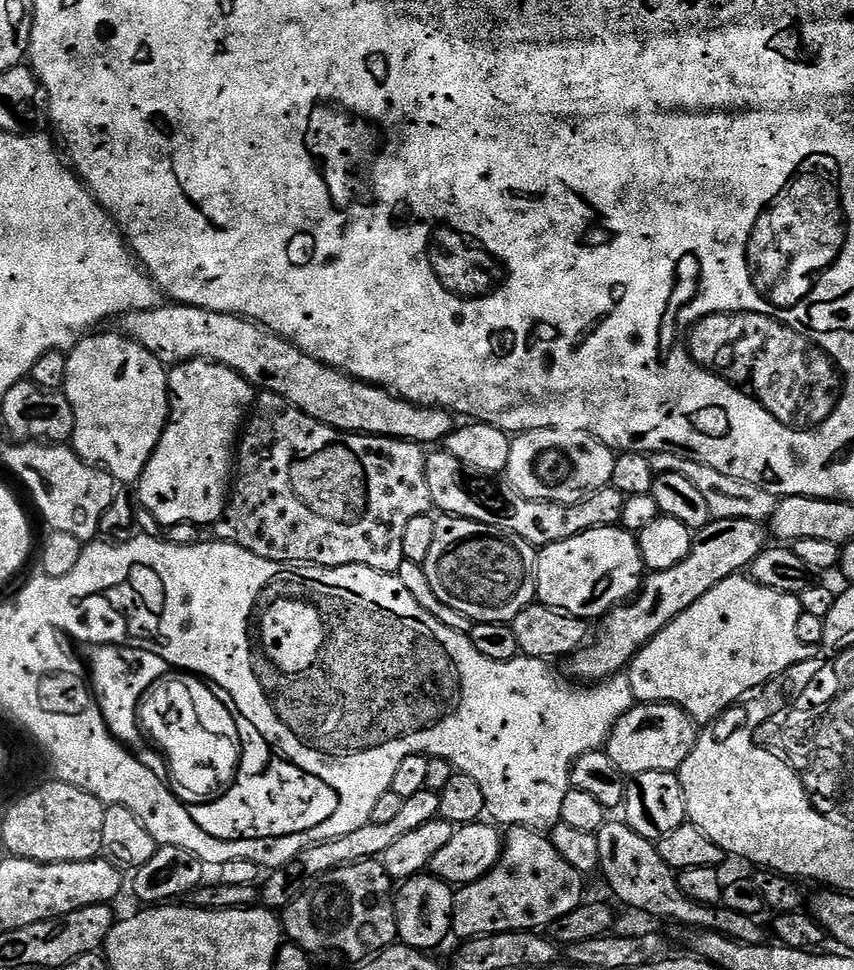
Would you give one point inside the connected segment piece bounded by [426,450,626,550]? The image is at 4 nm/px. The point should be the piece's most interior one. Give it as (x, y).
(455, 489)

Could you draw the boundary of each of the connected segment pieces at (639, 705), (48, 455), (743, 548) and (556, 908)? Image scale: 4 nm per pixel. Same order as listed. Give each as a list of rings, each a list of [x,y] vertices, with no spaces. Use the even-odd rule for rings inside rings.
[[[636,702],[612,727],[606,741],[606,751],[610,762],[614,762],[614,766],[618,766],[618,770],[628,778],[647,772],[679,773],[686,758],[690,758],[697,739],[698,725],[686,714],[686,710],[673,704]]]
[[[12,442],[4,452],[4,464],[28,487],[38,511],[44,515],[47,526],[53,532],[74,534],[82,542],[92,542],[100,536],[102,514],[114,502],[118,491],[118,481],[99,466],[93,466],[76,452],[76,449],[63,444],[41,444],[39,442]]]
[[[709,520],[706,527],[695,533],[690,554],[686,554],[678,566],[645,575],[640,591],[631,602],[618,604],[604,615],[599,621],[600,629],[597,632],[595,629],[583,648],[567,657],[567,675],[580,682],[599,682],[623,673],[640,650],[675,616],[694,606],[694,602],[714,590],[718,582],[751,569],[754,558],[758,558],[769,540],[769,533],[759,520]]]
[[[509,827],[500,861],[485,876],[455,893],[451,935],[465,941],[499,932],[547,929],[562,914],[570,914],[582,903],[584,882],[585,877],[562,858],[545,833],[535,828]]]

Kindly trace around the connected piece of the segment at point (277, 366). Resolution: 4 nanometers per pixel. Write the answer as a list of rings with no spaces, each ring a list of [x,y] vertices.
[[[168,302],[154,310],[127,312],[122,318],[122,324],[124,324],[122,331],[125,336],[146,346],[146,350],[150,350],[166,366],[185,364],[191,360],[213,360],[215,364],[230,366],[230,370],[242,374],[249,380],[253,388],[286,397],[294,407],[302,410],[310,418],[331,428],[337,428],[339,432],[358,432],[365,436],[388,436],[392,440],[408,440],[411,444],[436,446],[439,445],[436,444],[439,440],[440,443],[447,441],[454,427],[453,413],[447,412],[445,408],[423,408],[417,404],[411,404],[408,400],[403,400],[394,392],[387,392],[385,388],[380,388],[377,384],[355,380],[354,377],[347,376],[345,372],[339,372],[337,368],[315,360],[301,348],[280,336],[275,336],[267,328],[255,324],[253,320],[247,320],[245,316]]]

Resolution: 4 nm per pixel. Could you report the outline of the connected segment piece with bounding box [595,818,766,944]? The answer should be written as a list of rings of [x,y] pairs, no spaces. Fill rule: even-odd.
[[[609,819],[595,832],[598,842],[599,871],[604,872],[604,880],[612,887],[612,892],[624,904],[645,912],[648,916],[657,916],[660,920],[673,920],[676,924],[685,924],[692,930],[721,932],[738,942],[747,944],[765,943],[764,928],[755,916],[738,914],[723,906],[699,904],[686,894],[682,894],[677,873],[658,854],[653,841],[642,838],[623,819]]]

